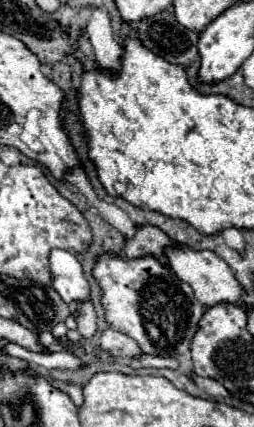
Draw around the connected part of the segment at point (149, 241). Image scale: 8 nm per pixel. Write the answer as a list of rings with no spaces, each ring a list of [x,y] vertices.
[[[142,224],[136,226],[136,234],[132,238],[126,238],[124,242],[124,254],[128,258],[138,258],[138,256],[158,256],[162,262],[166,262],[162,248],[172,244],[172,240],[156,226],[150,224]]]

